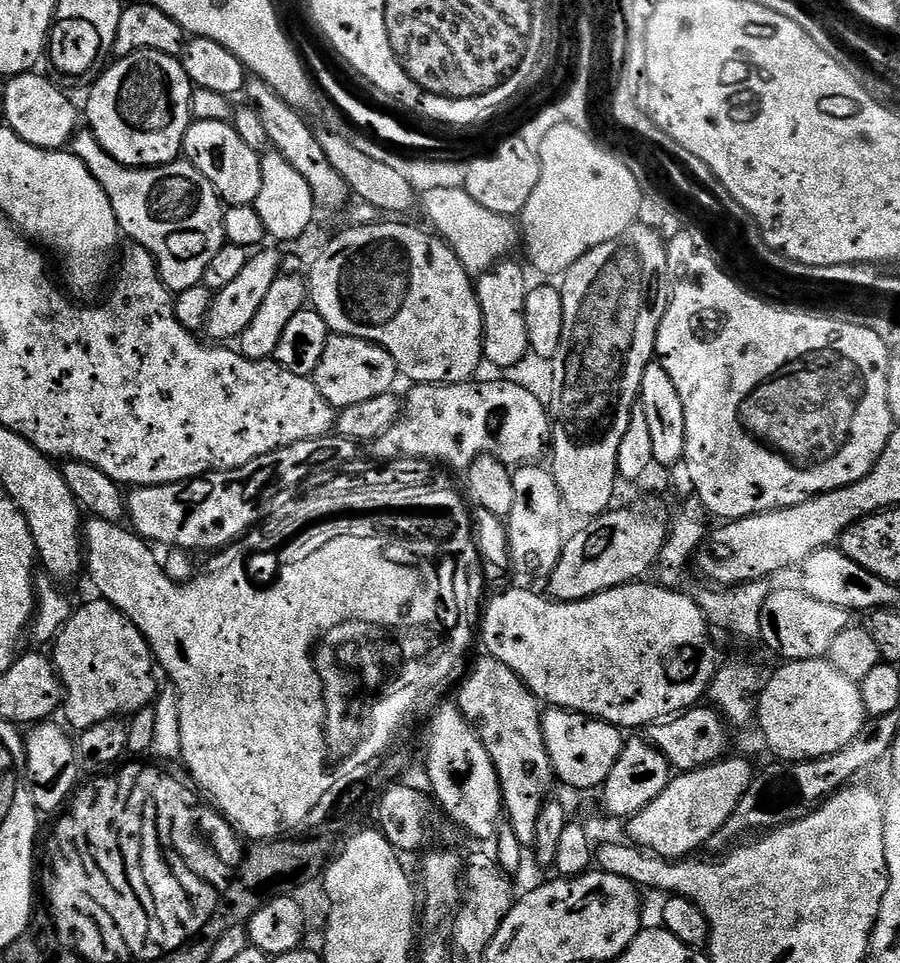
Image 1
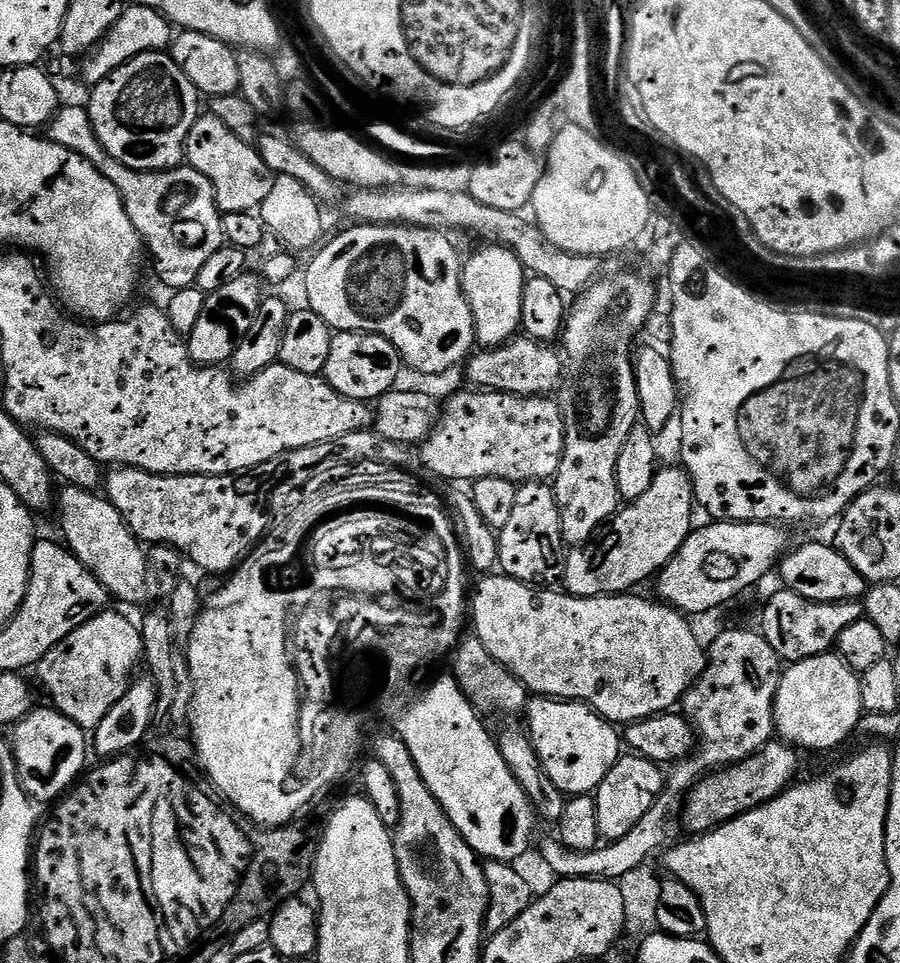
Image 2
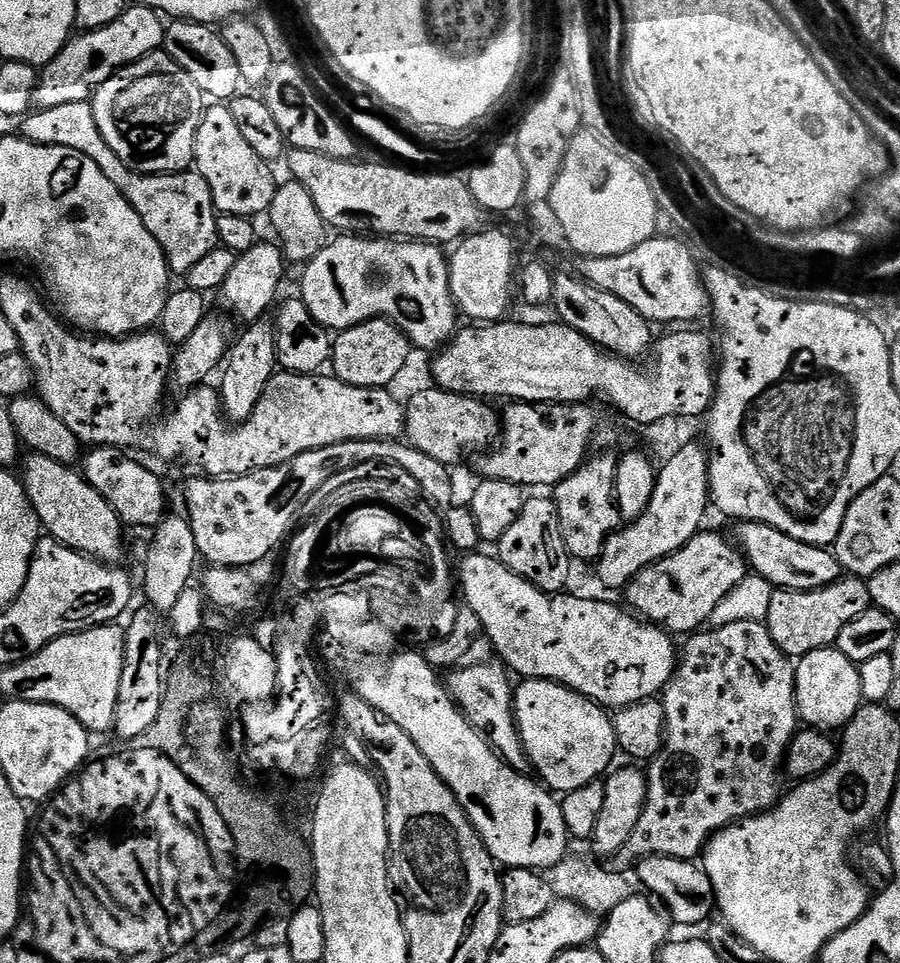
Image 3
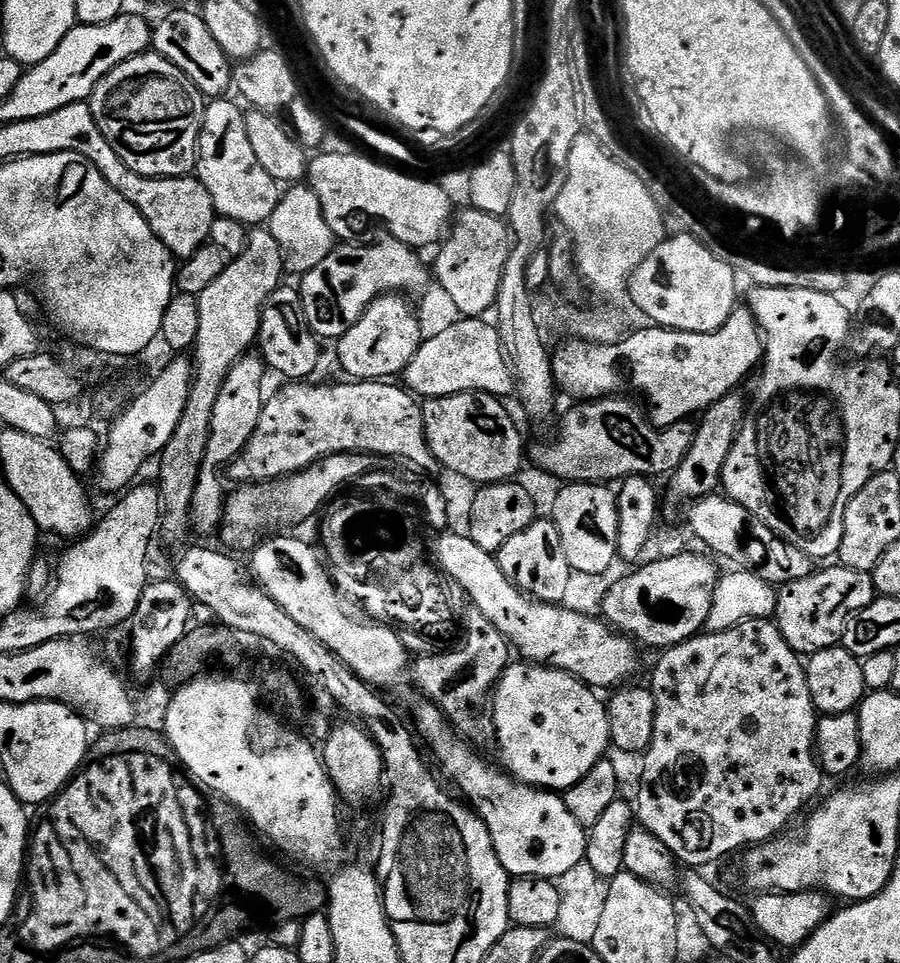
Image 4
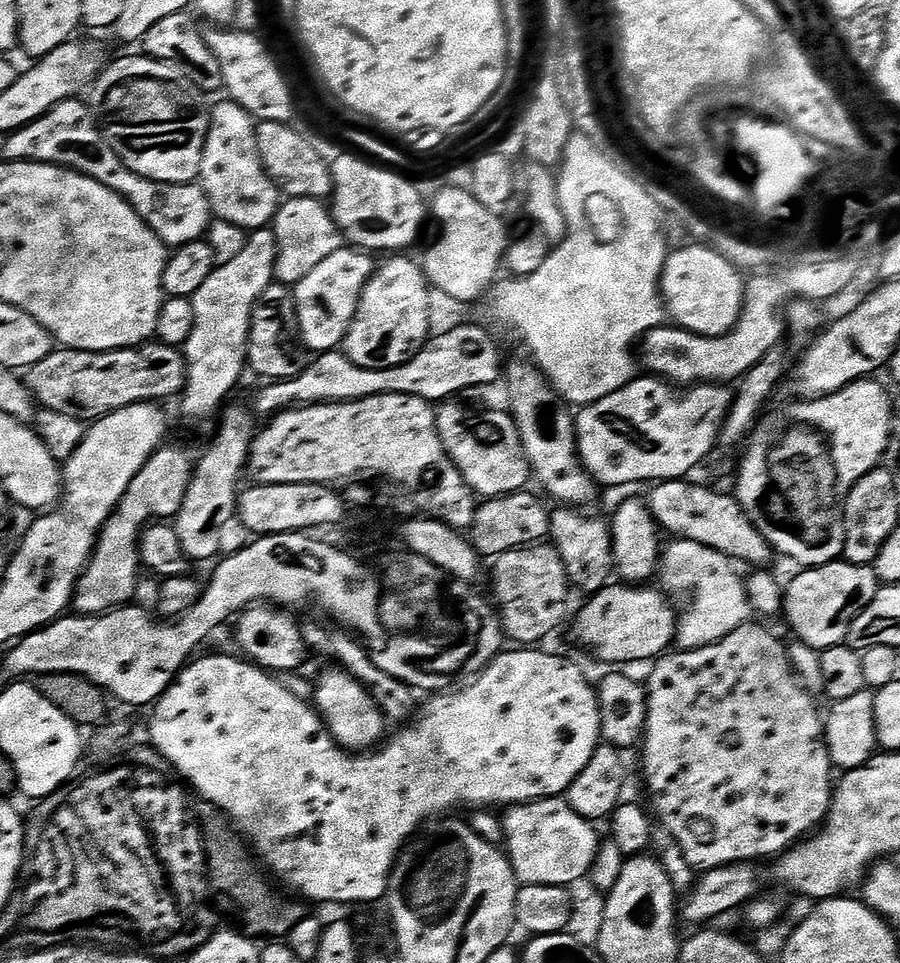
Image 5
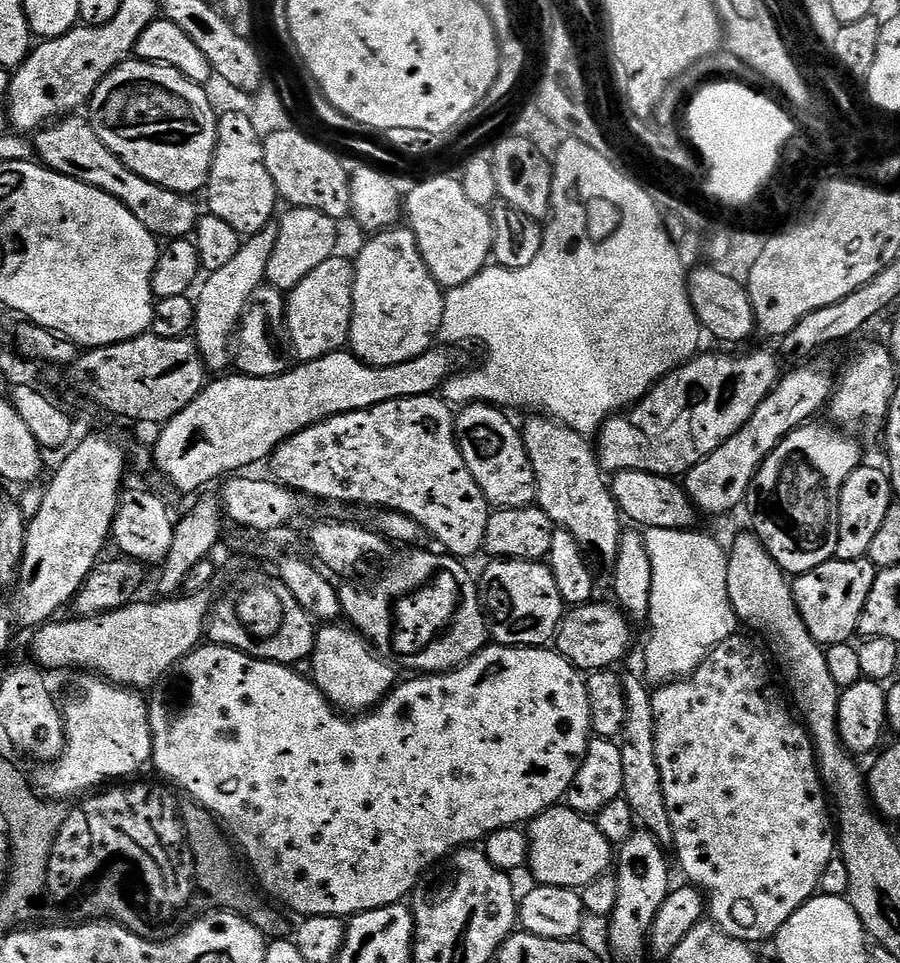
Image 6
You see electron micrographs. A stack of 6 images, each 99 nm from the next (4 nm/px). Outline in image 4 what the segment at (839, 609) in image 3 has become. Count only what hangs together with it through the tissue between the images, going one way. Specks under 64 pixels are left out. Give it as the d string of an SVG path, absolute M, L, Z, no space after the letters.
M835 566L814 570L806 578L789 580L776 594L774 622L780 627L782 638L798 654L821 652L840 644L842 630L853 612L870 606L878 593L871 572Z

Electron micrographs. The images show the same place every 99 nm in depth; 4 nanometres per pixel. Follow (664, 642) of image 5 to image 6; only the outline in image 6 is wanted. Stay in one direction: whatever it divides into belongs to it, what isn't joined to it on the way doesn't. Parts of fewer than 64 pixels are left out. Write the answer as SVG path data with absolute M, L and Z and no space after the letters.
M589 602L573 607L560 622L560 630L554 641L555 651L565 656L581 673L591 674L608 670L623 658L632 644L633 625L627 615L615 603Z

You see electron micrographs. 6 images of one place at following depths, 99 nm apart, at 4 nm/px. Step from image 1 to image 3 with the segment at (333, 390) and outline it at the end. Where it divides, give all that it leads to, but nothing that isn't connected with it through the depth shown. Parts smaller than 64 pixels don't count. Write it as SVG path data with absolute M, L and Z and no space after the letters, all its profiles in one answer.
M383 318L367 320L364 324L343 329L335 337L330 368L336 379L350 386L388 388L407 366L408 352L410 353L408 338L395 324Z

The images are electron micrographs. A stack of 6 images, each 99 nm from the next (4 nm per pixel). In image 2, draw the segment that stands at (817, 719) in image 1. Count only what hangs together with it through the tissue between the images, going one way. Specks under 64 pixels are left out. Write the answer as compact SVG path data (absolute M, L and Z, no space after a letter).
M839 654L806 658L783 669L774 702L779 739L801 749L824 752L827 748L838 747L852 731L856 732L864 715L860 676Z

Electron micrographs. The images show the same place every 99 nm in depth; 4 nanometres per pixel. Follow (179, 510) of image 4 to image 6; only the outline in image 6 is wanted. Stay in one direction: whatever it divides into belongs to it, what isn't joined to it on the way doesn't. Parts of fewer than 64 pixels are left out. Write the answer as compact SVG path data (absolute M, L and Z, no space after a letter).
M270 222L260 232L249 237L241 248L221 270L211 273L196 300L196 322L193 328L194 339L203 356L205 367L216 374L227 371L232 364L234 354L232 345L240 321L247 311L256 292L265 283L269 260L274 246L277 245L279 225Z

